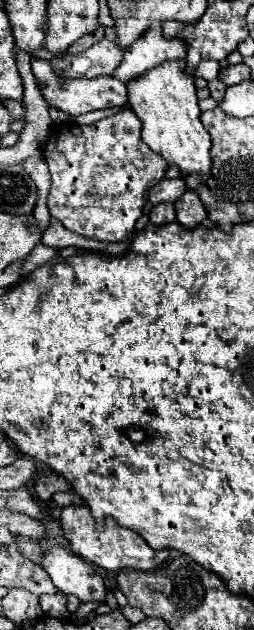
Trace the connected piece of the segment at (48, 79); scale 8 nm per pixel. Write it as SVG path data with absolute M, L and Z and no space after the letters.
M38 58L32 60L32 72L36 80L40 82L40 92L44 100L48 102L48 106L62 110L70 116L80 116L92 110L102 110L102 108L112 108L112 106L126 106L126 100L128 100L126 86L114 80L112 76L110 78L64 78L52 70L48 60L38 60Z

